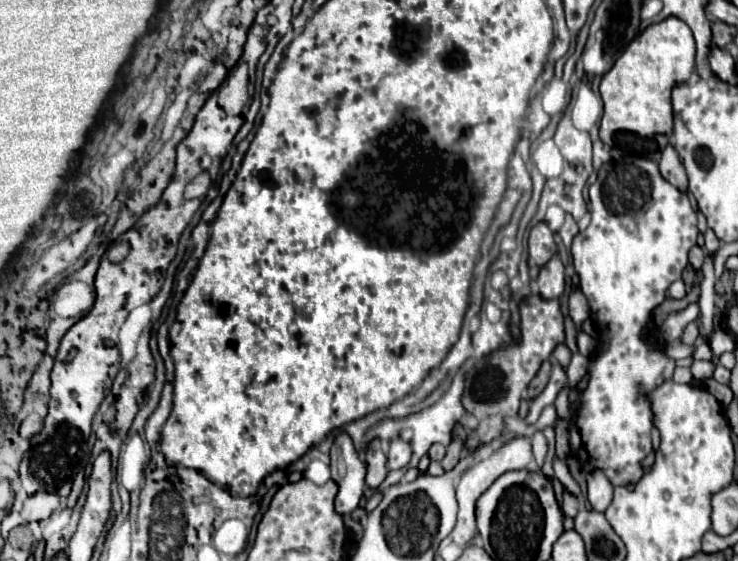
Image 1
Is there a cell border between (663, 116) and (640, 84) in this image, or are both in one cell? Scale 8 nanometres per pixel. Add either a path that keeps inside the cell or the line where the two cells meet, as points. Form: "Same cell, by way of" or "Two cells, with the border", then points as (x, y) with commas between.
Same cell, by way of (652, 102)

